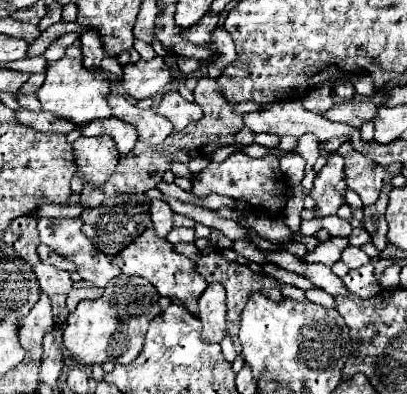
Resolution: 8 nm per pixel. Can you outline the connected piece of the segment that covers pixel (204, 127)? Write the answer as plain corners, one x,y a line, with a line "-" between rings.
200,78
196,88
193,90
196,104
204,108
202,120
190,123
182,131
172,131
171,134
159,145
150,145
144,142
138,142
134,146
134,152
130,156
120,156
116,164
116,196
118,194
144,194
146,190
154,188
166,170
170,170
172,162
181,162
187,164
196,156
209,155
216,149
228,146
234,143
234,134
244,128
242,116
248,112
262,110
260,104
254,102
240,102
240,104
230,104
216,80
212,78

